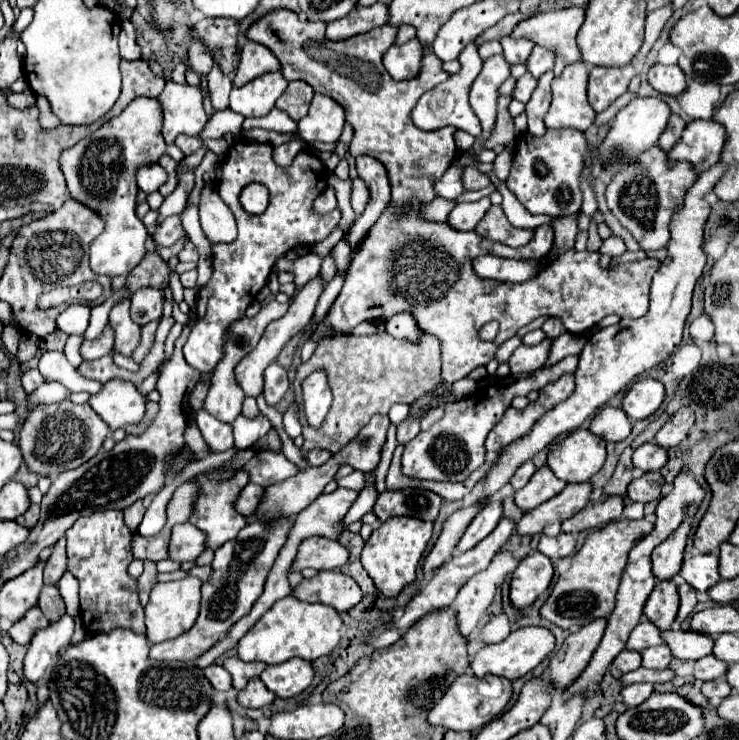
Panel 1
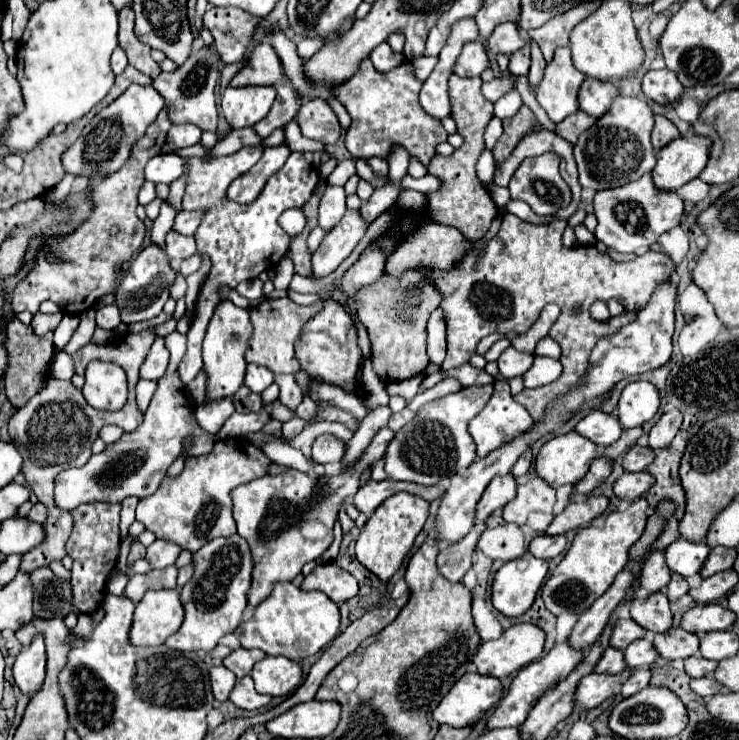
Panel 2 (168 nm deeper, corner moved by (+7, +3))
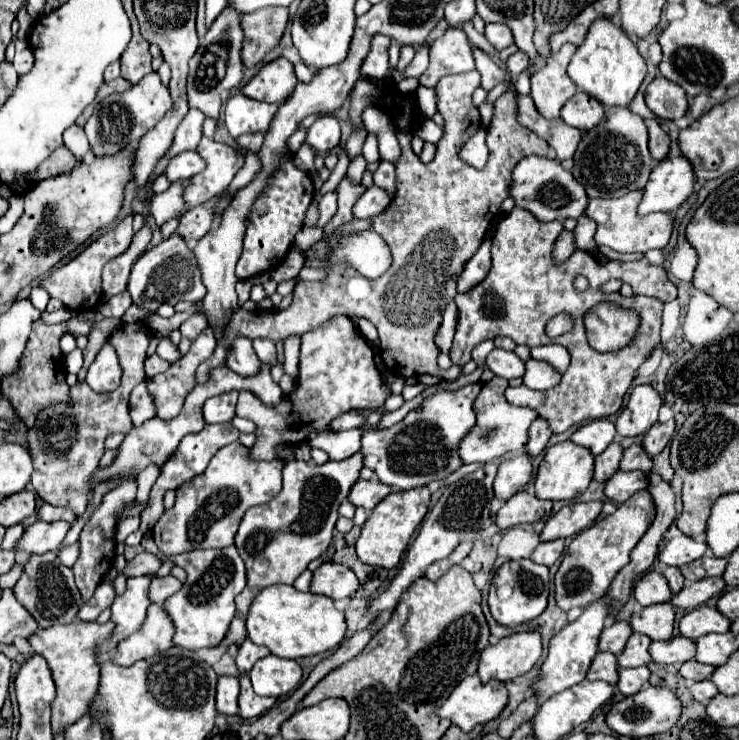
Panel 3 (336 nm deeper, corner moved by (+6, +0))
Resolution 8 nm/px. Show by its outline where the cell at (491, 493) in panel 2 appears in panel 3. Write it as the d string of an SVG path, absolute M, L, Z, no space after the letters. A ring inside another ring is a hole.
M524 452L516 454L510 460L504 460L494 478L494 494L502 500L512 498L520 492L532 476L532 460Z

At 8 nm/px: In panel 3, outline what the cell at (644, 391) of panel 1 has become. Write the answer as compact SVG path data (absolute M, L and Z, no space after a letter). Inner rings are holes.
M636 386L630 392L628 404L616 420L620 436L638 436L652 428L658 420L662 400L652 386Z

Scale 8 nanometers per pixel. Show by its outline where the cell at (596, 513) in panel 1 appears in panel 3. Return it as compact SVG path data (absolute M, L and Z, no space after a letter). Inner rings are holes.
M576 502L564 506L560 512L548 518L540 540L554 540L554 538L568 538L576 536L578 532L586 530L602 512L602 502Z

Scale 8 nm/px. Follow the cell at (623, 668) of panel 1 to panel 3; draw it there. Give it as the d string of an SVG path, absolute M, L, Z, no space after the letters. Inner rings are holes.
M598 652L594 658L594 664L590 666L590 672L586 676L588 680L604 680L610 684L618 682L618 662L616 656L610 652Z

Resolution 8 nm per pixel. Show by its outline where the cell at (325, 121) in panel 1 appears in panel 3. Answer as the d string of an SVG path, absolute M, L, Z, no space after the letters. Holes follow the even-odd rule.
M320 116L310 128L306 142L316 150L316 152L330 152L338 146L340 142L340 124L334 116Z

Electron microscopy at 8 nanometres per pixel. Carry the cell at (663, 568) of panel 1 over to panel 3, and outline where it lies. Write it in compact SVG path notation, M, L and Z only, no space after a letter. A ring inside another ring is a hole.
M648 570L634 586L634 596L642 606L670 602L672 592L666 578L658 570Z

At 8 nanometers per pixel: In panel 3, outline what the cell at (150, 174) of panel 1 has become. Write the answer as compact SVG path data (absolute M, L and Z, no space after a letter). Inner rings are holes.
M194 150L182 152L168 162L164 176L168 178L168 182L178 182L178 180L192 178L194 174L202 172L202 168L204 168L204 160L198 156L198 152Z

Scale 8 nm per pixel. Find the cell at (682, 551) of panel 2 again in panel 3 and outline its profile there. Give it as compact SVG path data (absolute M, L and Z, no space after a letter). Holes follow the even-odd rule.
M678 536L678 538L672 538L664 550L660 552L660 562L668 564L668 566L684 566L684 564L690 564L694 560L698 560L700 556L704 556L708 550L708 544L702 542L702 540L694 540L690 536Z

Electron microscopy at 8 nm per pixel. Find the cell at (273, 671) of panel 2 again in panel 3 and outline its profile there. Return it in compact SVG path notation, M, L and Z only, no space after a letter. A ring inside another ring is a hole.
M266 656L250 670L250 680L258 696L286 696L302 682L302 668L294 660L280 656Z

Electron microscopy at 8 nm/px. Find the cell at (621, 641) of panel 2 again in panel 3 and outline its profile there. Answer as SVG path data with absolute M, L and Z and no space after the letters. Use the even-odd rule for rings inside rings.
M624 620L614 622L614 624L610 624L610 626L606 626L606 628L602 630L598 648L620 656L622 650L626 648L626 642L628 642L630 636L632 636L632 628L630 628L628 622L624 622Z

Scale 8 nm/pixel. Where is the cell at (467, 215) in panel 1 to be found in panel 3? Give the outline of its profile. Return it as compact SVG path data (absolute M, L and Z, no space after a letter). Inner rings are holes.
M478 130L460 150L460 158L478 170L482 170L486 166L488 156L490 156L490 152L486 146L486 130Z

